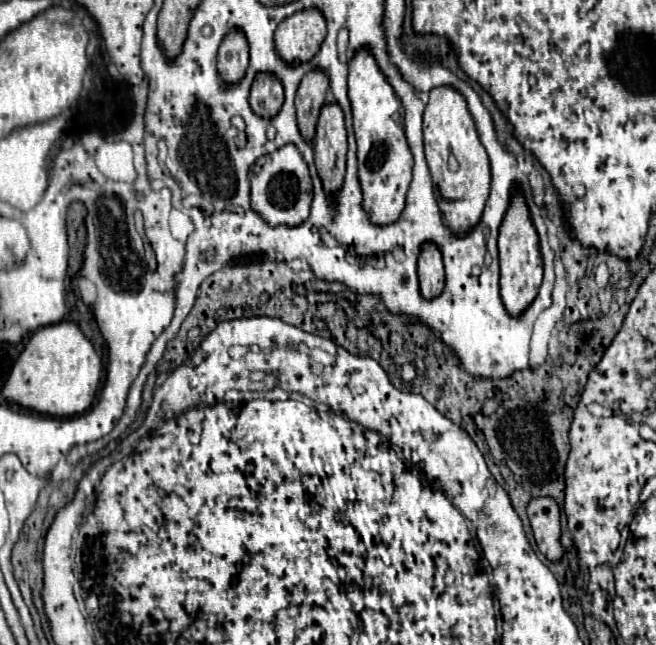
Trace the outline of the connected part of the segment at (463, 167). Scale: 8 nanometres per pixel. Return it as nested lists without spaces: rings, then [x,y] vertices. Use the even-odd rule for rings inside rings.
[[[450,86],[434,88],[424,112],[424,150],[426,162],[432,174],[432,182],[438,190],[438,206],[444,224],[456,234],[468,234],[482,218],[484,204],[490,192],[490,162],[486,150],[476,134],[474,120],[466,108],[464,96],[460,96]],[[454,156],[460,164],[456,172],[450,172],[448,158]]]

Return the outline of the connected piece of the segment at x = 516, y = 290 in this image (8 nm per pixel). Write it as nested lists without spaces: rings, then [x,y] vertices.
[[[514,194],[512,198],[506,218],[500,226],[498,250],[500,250],[500,296],[508,314],[520,316],[534,302],[538,288],[542,284],[542,256],[538,246],[538,234],[532,226],[530,212],[522,194]]]

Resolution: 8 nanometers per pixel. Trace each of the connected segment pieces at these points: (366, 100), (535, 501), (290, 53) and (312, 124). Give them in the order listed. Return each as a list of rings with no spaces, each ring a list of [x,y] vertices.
[[[358,50],[350,62],[348,98],[358,144],[358,178],[362,186],[362,208],[376,226],[396,222],[404,210],[406,192],[412,180],[412,152],[404,136],[404,110],[392,86],[366,50]]]
[[[532,498],[528,504],[528,520],[538,550],[550,560],[560,562],[560,508],[554,498]]]
[[[318,10],[288,16],[274,32],[274,48],[288,64],[310,62],[326,38],[326,20]]]
[[[320,70],[308,72],[296,92],[298,128],[306,142],[312,142],[316,134],[316,122],[318,122],[320,108],[324,106],[326,92],[328,92],[328,76]]]

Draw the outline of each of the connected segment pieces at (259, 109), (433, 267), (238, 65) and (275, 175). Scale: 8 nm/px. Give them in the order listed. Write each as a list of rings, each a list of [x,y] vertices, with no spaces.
[[[258,74],[250,90],[250,108],[262,118],[272,118],[284,104],[284,88],[272,74]]]
[[[426,244],[422,248],[418,260],[418,282],[420,282],[420,294],[426,300],[436,298],[444,290],[444,266],[440,250],[432,244]]]
[[[236,30],[230,32],[218,50],[218,74],[222,84],[236,84],[244,78],[248,68],[248,44],[246,38]]]
[[[286,144],[268,156],[260,156],[250,170],[250,184],[250,206],[270,226],[298,226],[308,218],[312,202],[312,180],[308,166],[296,146]]]

